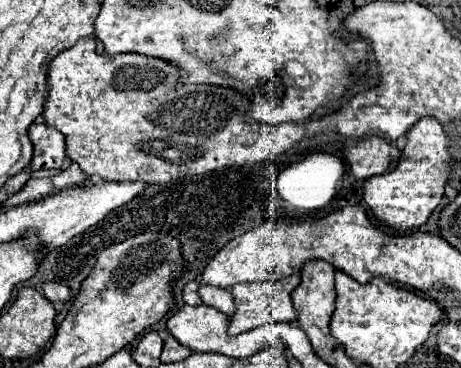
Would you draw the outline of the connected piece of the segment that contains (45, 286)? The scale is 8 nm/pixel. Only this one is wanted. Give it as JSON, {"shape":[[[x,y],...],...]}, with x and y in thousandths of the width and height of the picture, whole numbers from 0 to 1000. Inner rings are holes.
{"shape":[[[126,764],[91,769],[91,791],[108,818],[148,818],[152,813],[152,785]]]}

